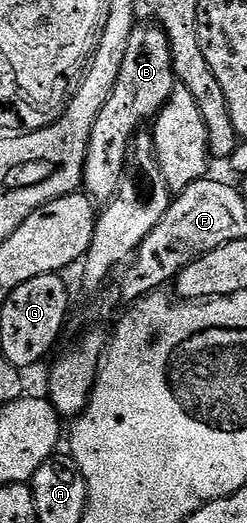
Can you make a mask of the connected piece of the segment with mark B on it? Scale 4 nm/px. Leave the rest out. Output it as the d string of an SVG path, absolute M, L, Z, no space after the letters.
M137 24L129 36L129 48L125 48L125 60L121 64L121 73L113 84L113 92L109 100L105 100L105 108L101 108L101 116L97 116L97 124L93 124L93 132L89 136L89 148L85 156L82 189L96 203L106 204L119 193L119 185L124 180L128 167L127 156L133 145L133 139L140 133L143 121L154 119L168 102L177 85L175 69L171 63L171 45L160 26L154 24Z

